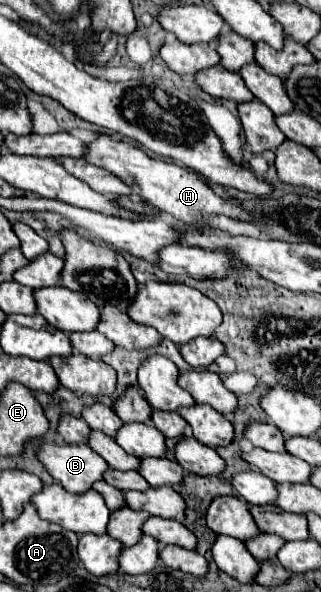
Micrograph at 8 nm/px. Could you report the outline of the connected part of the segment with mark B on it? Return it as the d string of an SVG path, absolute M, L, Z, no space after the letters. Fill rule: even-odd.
M41 443L37 449L37 459L43 463L47 473L71 493L83 493L91 489L95 481L103 479L103 473L109 467L85 443Z

